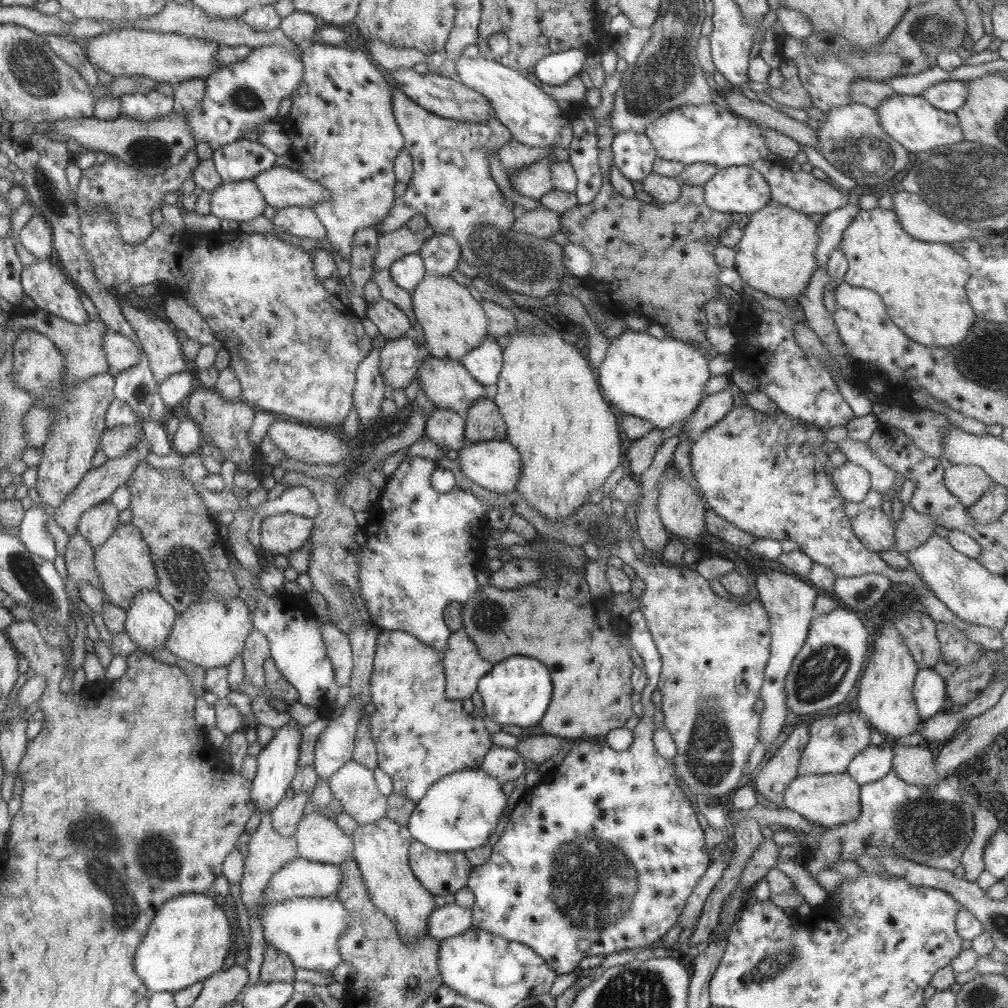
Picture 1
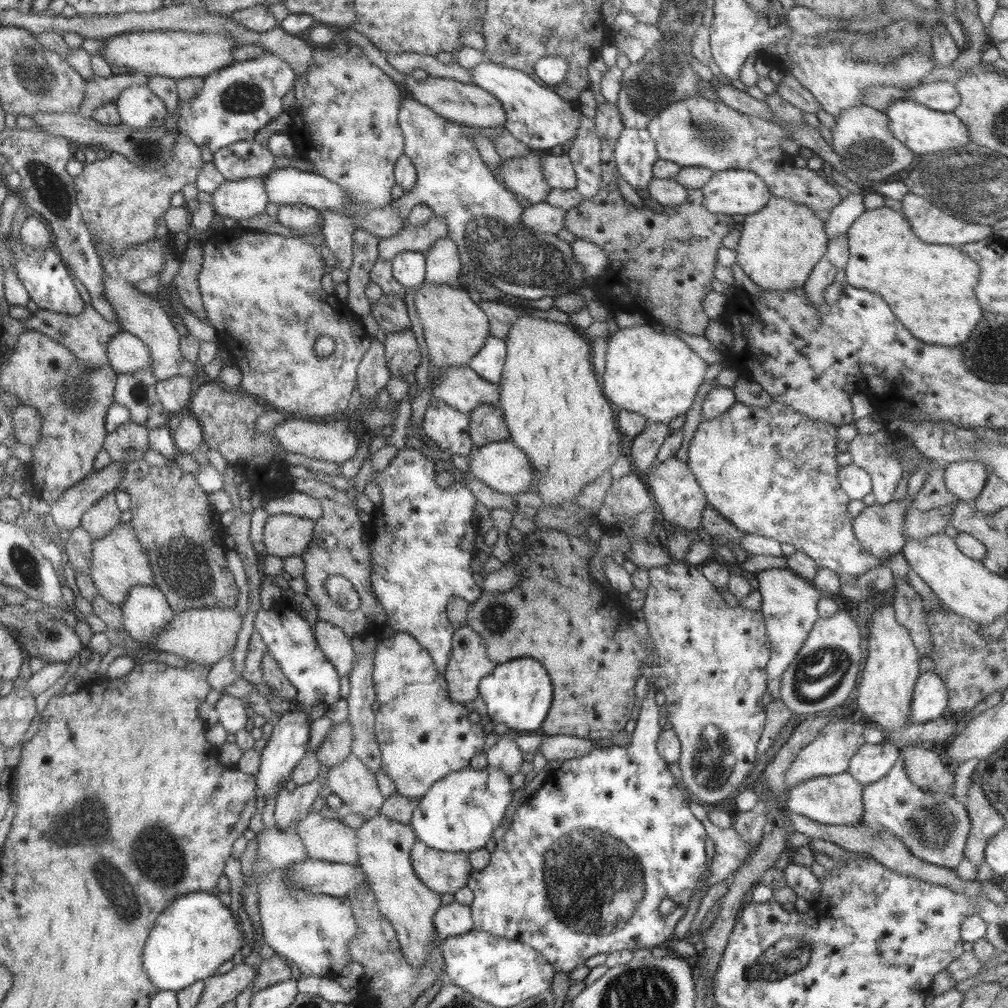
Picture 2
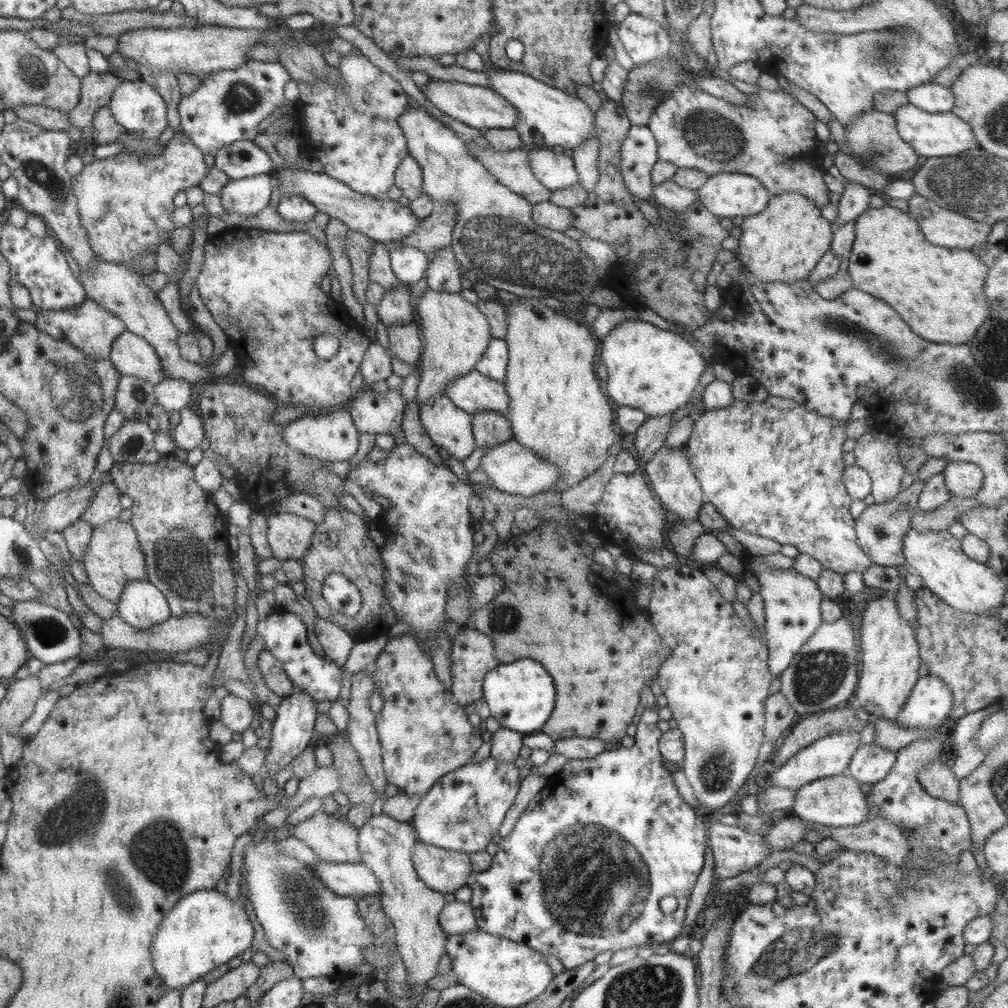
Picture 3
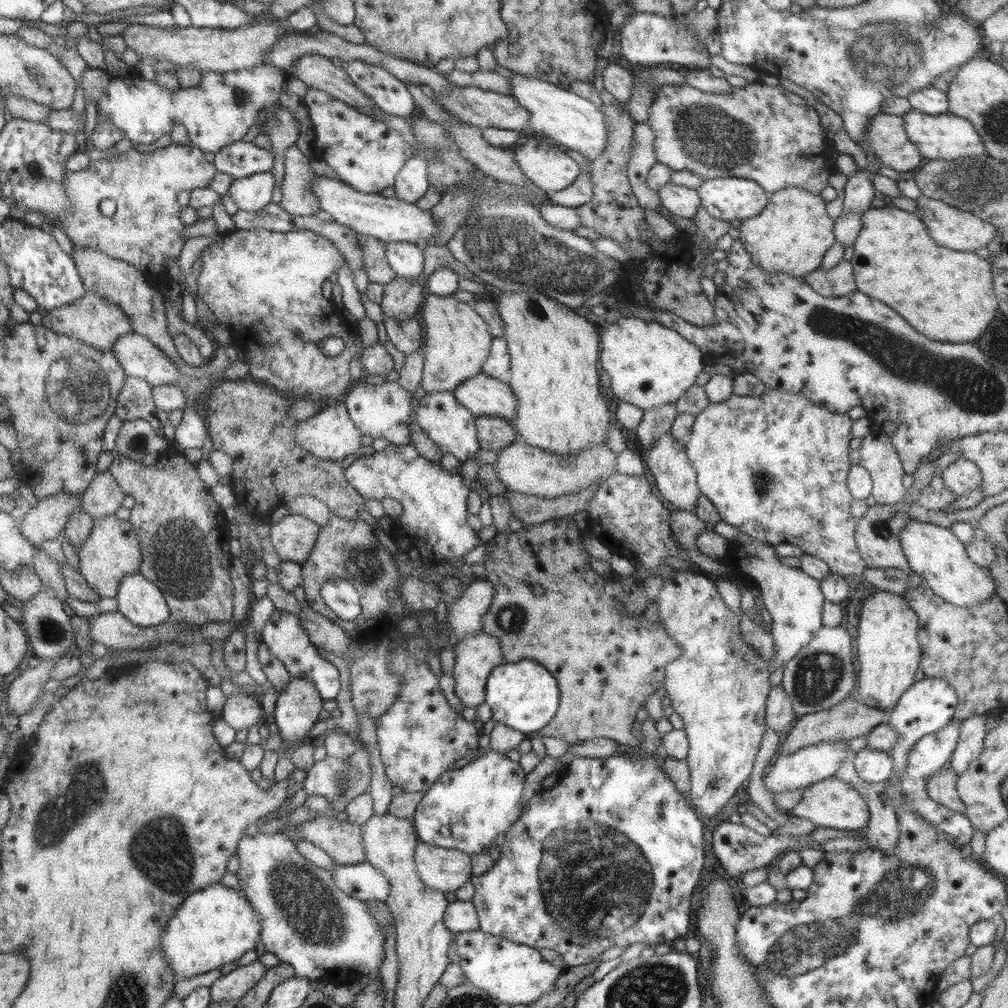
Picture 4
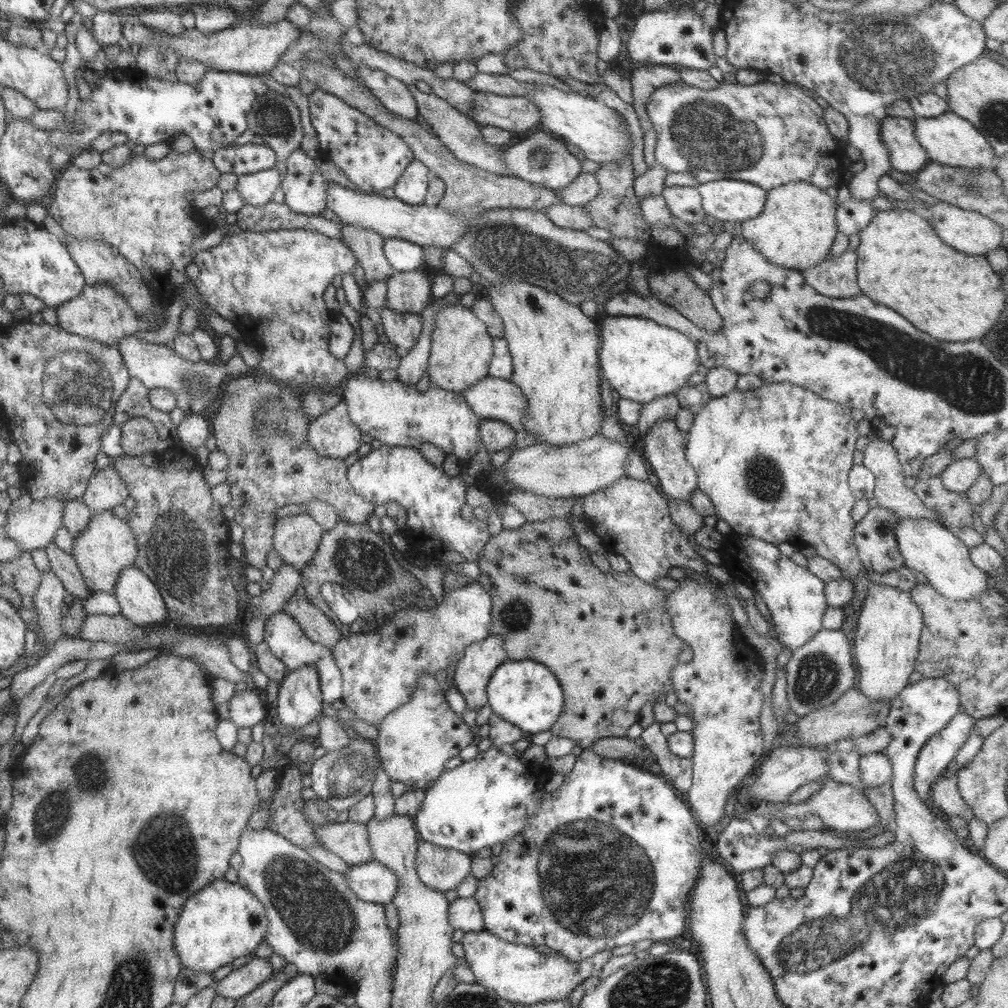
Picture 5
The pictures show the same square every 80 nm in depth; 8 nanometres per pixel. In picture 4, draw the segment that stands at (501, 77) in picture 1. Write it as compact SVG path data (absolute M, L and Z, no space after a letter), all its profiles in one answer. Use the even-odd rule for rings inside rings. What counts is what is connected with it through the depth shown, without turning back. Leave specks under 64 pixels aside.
M516 73L509 78L509 81L512 83L512 92L509 95L529 112L528 124L524 128L526 138L543 136L556 145L562 144L568 149L580 152L590 161L600 156L607 141L601 106L594 105L571 90L564 90L554 84L538 80L536 77Z

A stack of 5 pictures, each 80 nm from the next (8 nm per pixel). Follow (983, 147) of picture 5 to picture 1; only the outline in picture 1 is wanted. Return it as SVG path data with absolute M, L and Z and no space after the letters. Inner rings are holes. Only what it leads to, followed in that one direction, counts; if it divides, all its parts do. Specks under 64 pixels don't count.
M892 95L884 99L875 109L884 132L908 152L931 151L932 148L947 147L965 139L957 114L933 107L922 95Z

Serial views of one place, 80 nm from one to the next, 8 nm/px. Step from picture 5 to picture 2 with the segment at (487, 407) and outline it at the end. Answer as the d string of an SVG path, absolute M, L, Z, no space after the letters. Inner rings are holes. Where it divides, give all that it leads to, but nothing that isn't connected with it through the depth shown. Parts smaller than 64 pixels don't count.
M469 367L446 368L433 378L431 393L434 400L441 400L464 413L472 412L483 404L498 407L500 402L499 385L480 378Z

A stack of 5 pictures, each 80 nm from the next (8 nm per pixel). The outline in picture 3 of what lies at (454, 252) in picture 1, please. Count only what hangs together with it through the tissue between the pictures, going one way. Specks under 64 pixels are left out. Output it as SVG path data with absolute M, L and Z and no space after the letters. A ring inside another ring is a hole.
M451 246L438 249L425 272L428 288L436 292L461 293L461 267Z

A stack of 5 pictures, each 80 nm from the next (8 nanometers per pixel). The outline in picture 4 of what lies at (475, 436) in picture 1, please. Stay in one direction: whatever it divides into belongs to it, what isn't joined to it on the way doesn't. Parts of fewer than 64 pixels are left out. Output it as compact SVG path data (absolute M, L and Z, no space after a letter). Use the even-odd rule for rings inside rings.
M479 416L476 420L480 449L500 450L515 443L516 432L509 421L497 416Z

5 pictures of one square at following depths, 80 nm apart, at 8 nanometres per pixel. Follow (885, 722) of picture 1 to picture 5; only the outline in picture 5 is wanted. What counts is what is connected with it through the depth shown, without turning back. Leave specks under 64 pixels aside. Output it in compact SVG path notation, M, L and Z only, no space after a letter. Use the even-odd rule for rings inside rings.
M877 582L869 584L854 632L854 658L858 662L861 678L858 680L858 689L866 698L891 701L909 685L908 678L915 671L915 658L923 628L923 612L909 592Z

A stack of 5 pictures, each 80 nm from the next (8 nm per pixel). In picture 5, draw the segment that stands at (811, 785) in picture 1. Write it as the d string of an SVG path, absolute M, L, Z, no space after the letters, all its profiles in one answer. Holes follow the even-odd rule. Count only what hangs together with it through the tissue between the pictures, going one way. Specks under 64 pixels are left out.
M830 778L822 784L820 792L816 792L808 802L802 802L802 804L784 804L782 810L780 810L780 818L798 818L800 820L810 815L816 815L820 818L820 821L824 823L828 829L845 833L846 831L865 831L874 826L878 822L878 812L868 801L868 797L864 793L860 792L853 784L841 784L831 780Z

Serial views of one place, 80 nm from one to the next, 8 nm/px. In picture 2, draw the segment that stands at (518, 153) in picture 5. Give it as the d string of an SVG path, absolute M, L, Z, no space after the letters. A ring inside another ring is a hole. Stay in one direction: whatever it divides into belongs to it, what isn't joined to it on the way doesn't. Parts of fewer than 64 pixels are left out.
M546 151L542 155L542 172L546 182L556 190L572 190L577 185L577 176L572 161L565 153L554 155Z

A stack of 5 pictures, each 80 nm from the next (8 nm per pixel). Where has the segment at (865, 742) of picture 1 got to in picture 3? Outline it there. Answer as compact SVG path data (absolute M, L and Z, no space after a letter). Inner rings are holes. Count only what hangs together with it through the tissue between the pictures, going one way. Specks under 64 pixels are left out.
M858 731L835 732L824 736L806 748L800 749L800 752L797 752L790 760L786 760L781 768L773 772L768 782L776 788L796 791L814 780L843 775L847 773L850 761L860 745L860 732Z

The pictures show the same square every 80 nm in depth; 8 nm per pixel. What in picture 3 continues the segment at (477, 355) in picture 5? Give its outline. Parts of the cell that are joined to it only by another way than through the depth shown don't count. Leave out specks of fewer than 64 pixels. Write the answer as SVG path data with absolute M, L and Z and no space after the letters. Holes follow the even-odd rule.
M428 288L415 303L415 314L424 344L415 402L422 405L434 395L444 392L456 377L476 370L478 360L483 358L493 337L486 316L460 293L436 292Z

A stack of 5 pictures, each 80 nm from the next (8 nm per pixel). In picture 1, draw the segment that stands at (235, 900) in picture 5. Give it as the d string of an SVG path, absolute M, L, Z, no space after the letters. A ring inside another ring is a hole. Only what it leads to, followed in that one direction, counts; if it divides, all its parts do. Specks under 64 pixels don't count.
M198 893L175 896L160 908L135 952L135 972L150 993L178 992L222 971L230 950L230 924L212 898Z

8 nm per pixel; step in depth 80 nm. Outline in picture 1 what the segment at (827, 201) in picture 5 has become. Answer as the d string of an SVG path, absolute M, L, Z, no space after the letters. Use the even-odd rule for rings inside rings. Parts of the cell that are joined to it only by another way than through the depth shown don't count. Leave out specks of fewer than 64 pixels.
M770 199L758 212L742 223L743 236L733 248L735 268L746 286L782 301L798 299L817 270L815 250L819 243L818 225L808 214L796 212Z

